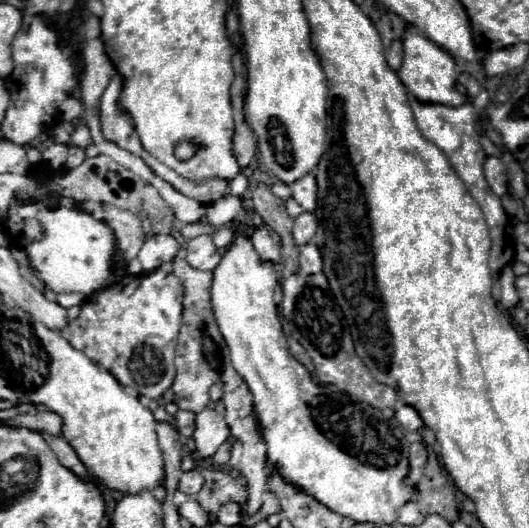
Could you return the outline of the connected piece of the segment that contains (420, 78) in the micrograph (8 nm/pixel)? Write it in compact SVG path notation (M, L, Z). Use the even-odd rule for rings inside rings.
M409 32L403 40L403 68L399 70L399 78L407 86L409 94L417 102L425 104L441 104L441 106L461 106L469 102L467 96L463 96L455 84L457 84L457 72L455 72L457 60L455 56L441 48L437 42L433 42L429 36L419 32Z

